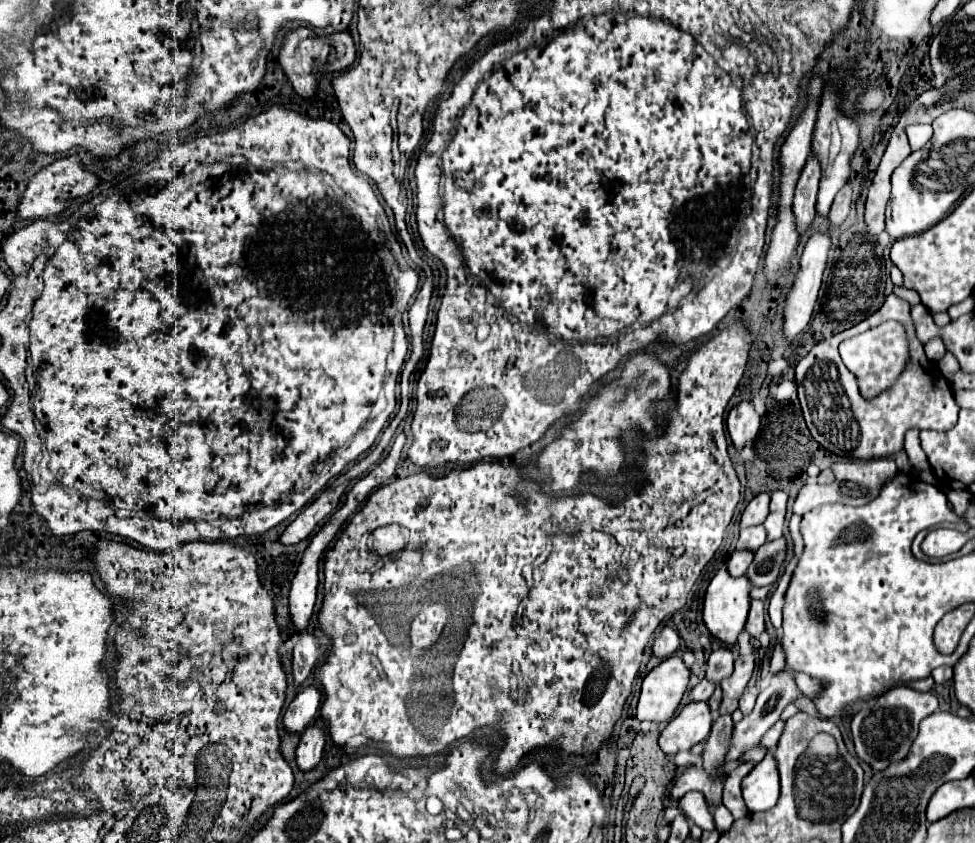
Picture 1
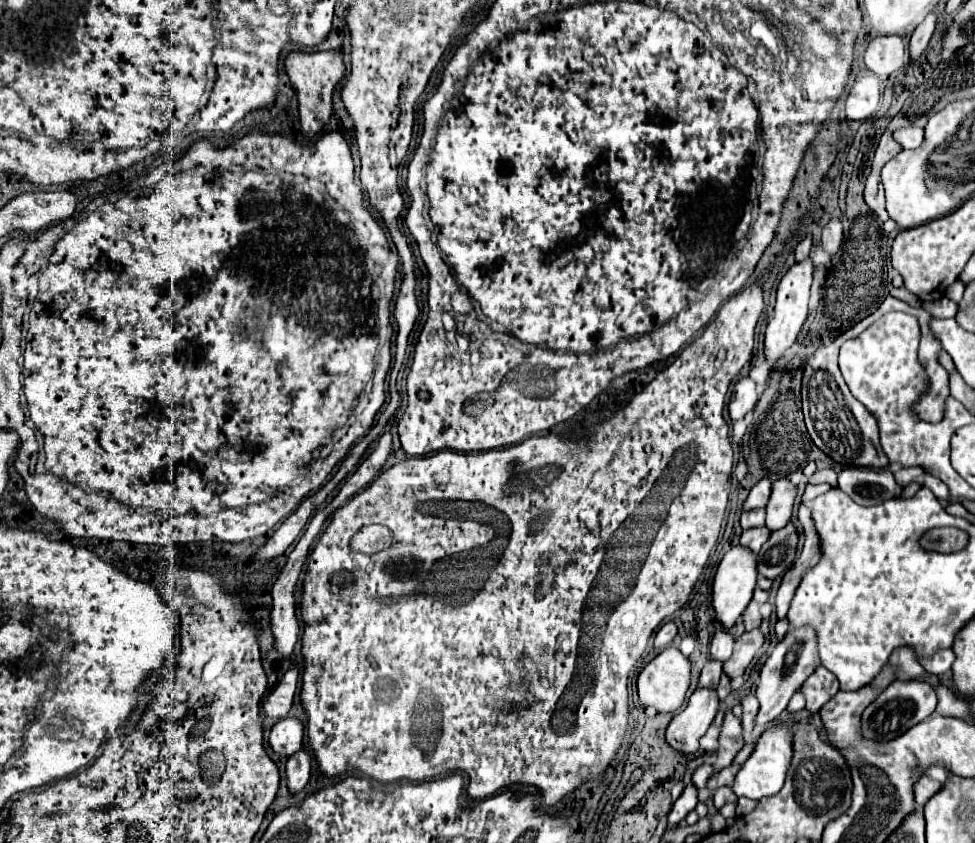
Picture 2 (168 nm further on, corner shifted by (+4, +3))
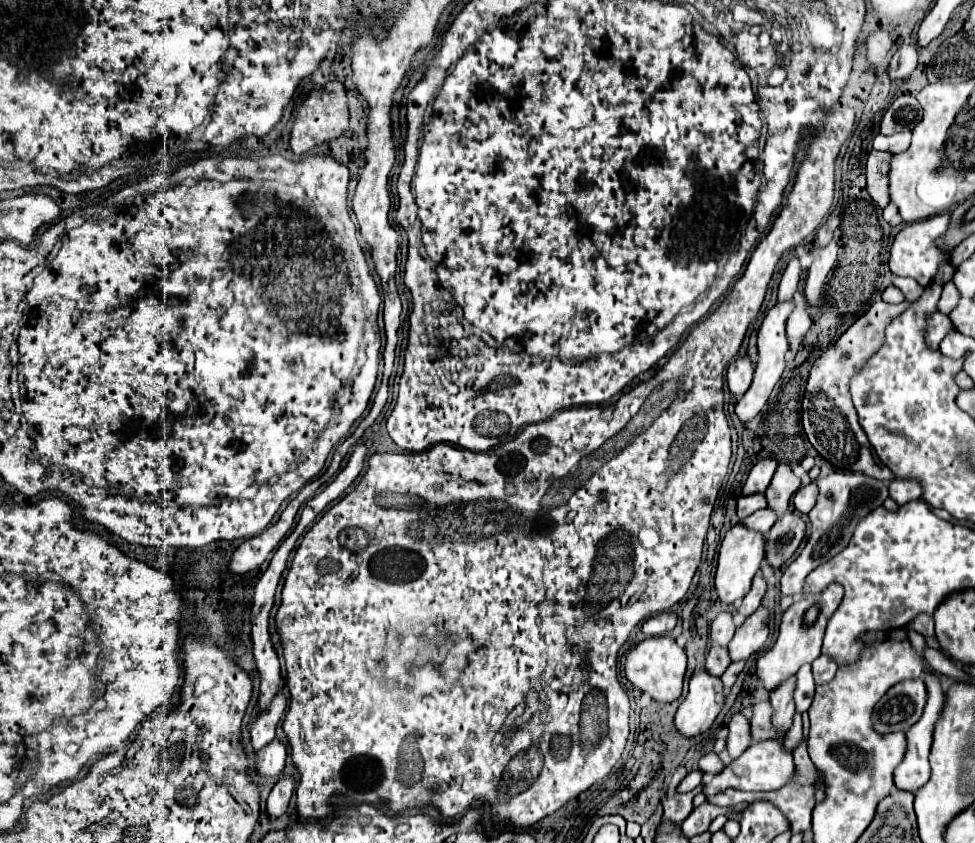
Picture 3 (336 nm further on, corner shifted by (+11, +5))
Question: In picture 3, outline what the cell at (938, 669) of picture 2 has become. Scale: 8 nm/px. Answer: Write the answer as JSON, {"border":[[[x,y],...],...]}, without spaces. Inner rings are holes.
{"border":[[[918,614],[908,626],[916,632],[922,632],[922,636],[934,636],[934,622],[928,614]]]}

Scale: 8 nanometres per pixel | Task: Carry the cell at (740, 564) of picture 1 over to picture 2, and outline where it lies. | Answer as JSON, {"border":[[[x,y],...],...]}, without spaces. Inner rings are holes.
{"border":[[[751,528],[751,530],[747,530],[747,532],[743,532],[741,534],[741,540],[739,540],[739,544],[743,546],[743,548],[749,548],[753,554],[757,554],[759,552],[759,548],[761,548],[761,544],[769,538],[769,528]]]}

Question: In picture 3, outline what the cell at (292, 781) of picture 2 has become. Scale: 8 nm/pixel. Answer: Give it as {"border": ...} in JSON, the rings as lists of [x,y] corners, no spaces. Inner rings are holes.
{"border":[[[282,776],[278,780],[278,784],[272,788],[268,800],[266,800],[266,812],[272,820],[276,820],[278,816],[282,816],[288,810],[288,802],[292,798],[296,782],[290,776]]]}

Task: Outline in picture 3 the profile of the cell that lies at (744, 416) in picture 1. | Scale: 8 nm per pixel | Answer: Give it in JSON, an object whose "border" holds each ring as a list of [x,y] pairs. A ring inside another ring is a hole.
{"border":[[[748,354],[736,358],[728,366],[728,386],[736,398],[740,398],[748,390],[748,386],[752,382],[752,374],[754,374],[754,366],[752,366]]]}

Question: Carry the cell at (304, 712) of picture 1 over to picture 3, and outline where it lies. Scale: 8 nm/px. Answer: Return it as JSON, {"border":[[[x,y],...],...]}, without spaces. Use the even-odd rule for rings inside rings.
{"border":[[[272,740],[266,748],[262,748],[260,752],[256,752],[256,772],[260,776],[280,776],[284,770],[284,762],[286,762],[286,746],[280,744],[278,740]]]}

